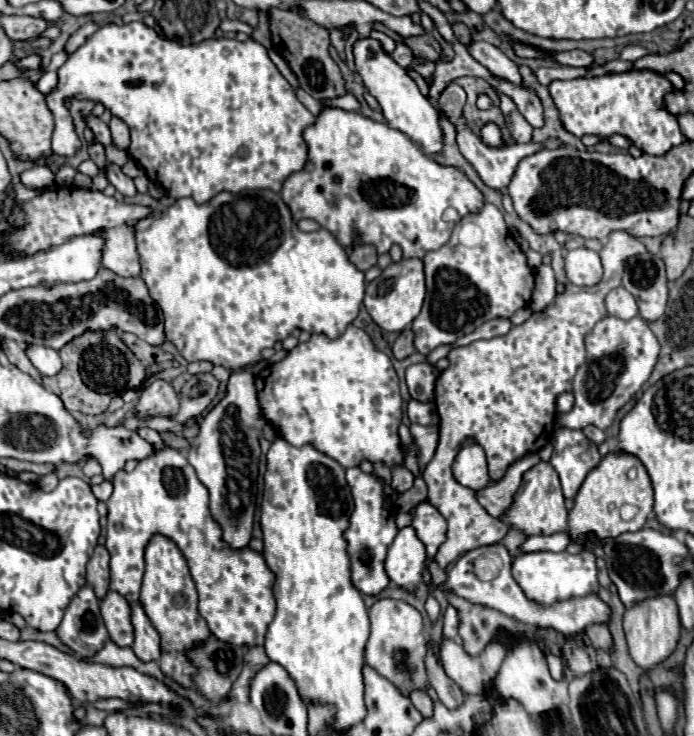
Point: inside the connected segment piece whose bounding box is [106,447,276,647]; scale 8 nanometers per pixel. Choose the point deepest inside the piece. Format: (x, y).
(162, 495)

